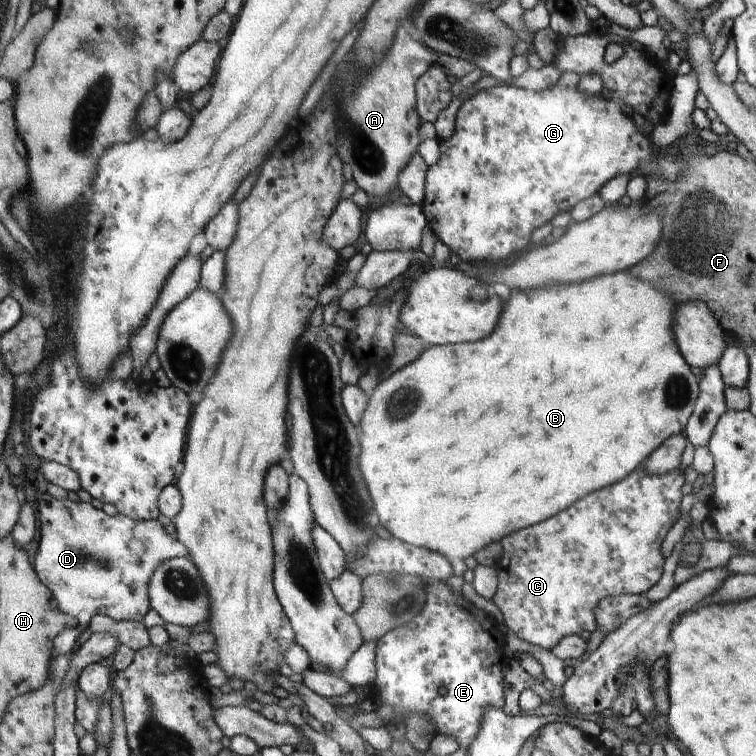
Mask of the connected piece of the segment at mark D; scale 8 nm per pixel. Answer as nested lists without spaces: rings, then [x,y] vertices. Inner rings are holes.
[[[44,494],[40,496],[40,515],[42,522],[42,538],[39,547],[39,554],[36,558],[35,567],[37,568],[38,575],[41,576],[42,582],[46,584],[54,592],[54,595],[57,596],[58,603],[61,604],[61,608],[67,613],[70,614],[73,618],[78,618],[80,622],[79,628],[75,628],[74,630],[67,630],[60,637],[56,638],[56,652],[60,655],[75,653],[78,646],[78,638],[84,634],[85,630],[90,629],[94,618],[98,617],[98,614],[109,615],[110,618],[116,621],[143,621],[146,618],[146,614],[153,609],[153,603],[151,602],[150,597],[150,584],[153,581],[154,574],[158,571],[158,568],[165,562],[170,559],[174,559],[177,557],[189,557],[189,551],[187,547],[179,540],[179,538],[174,535],[170,536],[168,532],[166,532],[166,528],[164,524],[157,519],[151,520],[138,520],[131,518],[130,516],[125,516],[124,514],[118,514],[116,517],[108,516],[106,514],[106,510],[102,510],[94,506],[93,503],[86,502],[74,502],[74,500],[58,500],[58,498],[54,498],[54,496],[50,496],[50,494]],[[139,538],[140,540],[140,552],[136,554],[136,550],[132,550],[132,544],[134,544],[134,540]]]

